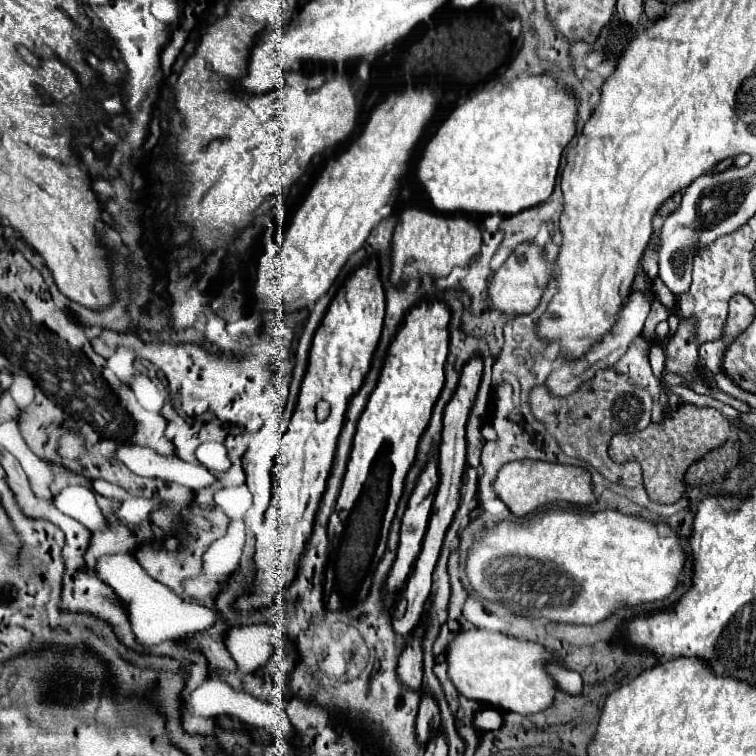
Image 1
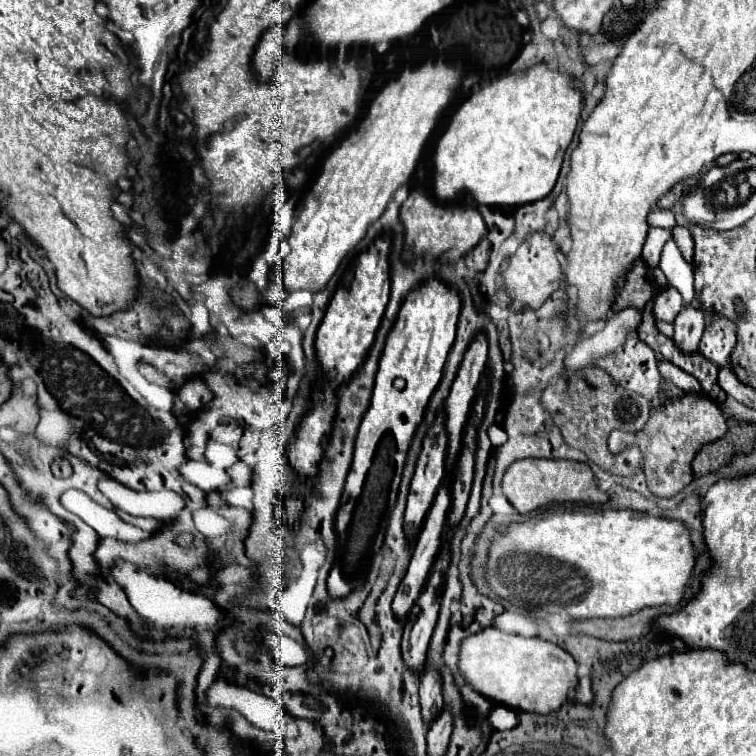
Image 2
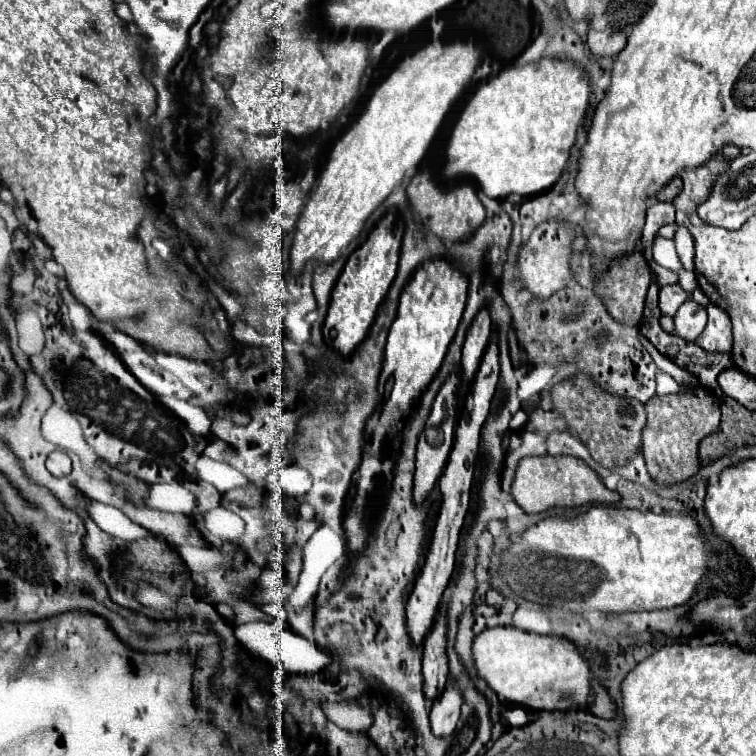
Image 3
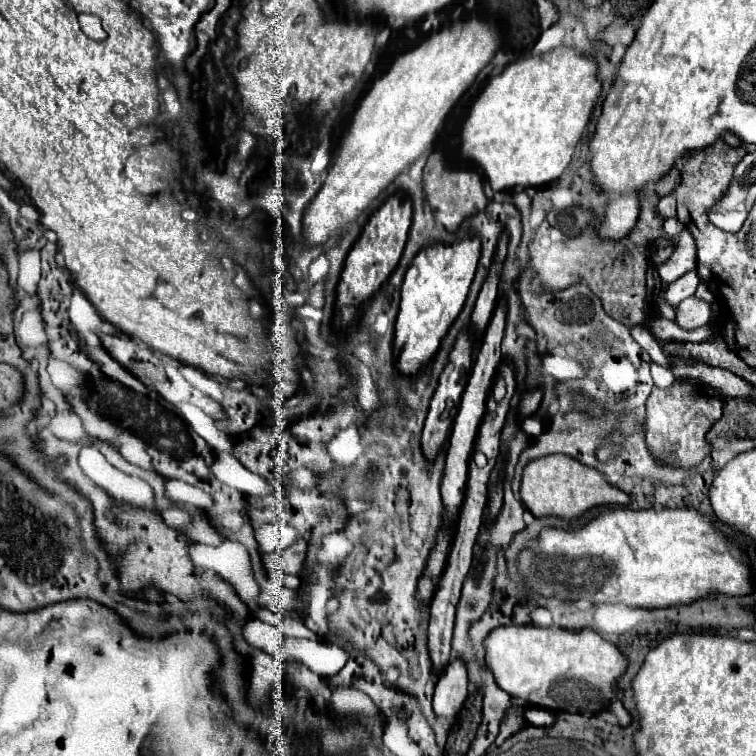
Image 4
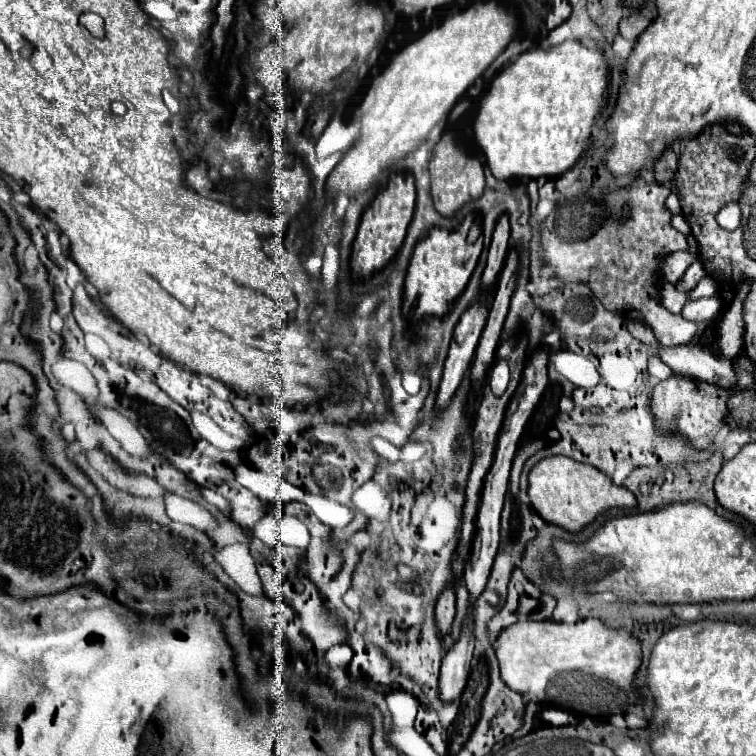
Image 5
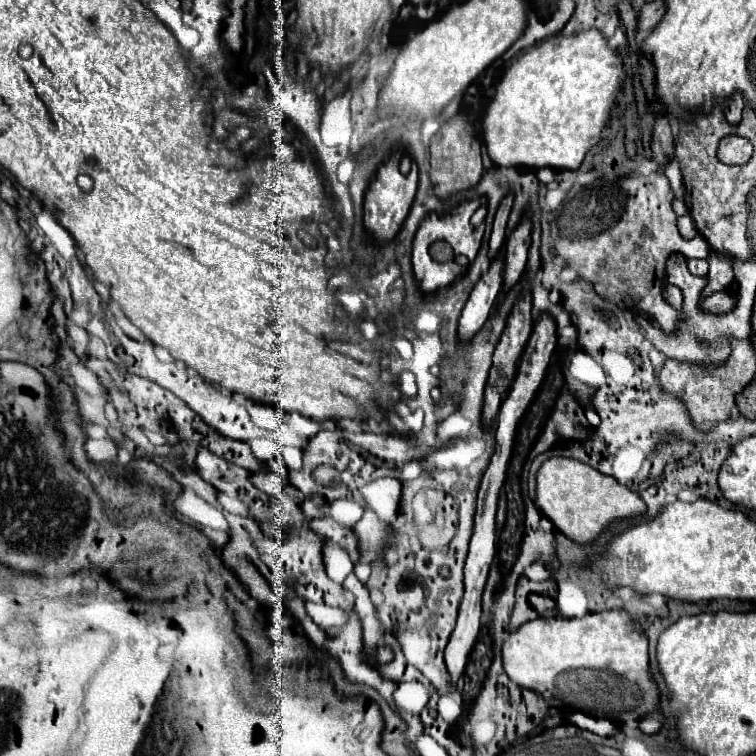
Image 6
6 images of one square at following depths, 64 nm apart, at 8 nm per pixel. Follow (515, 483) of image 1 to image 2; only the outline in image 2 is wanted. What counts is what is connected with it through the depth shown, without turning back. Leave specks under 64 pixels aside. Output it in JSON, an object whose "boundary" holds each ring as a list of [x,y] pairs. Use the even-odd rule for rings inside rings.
{"boundary":[[[518,460],[504,474],[502,490],[510,504],[520,512],[528,514],[550,502],[608,502],[610,496],[602,492],[596,478],[586,462],[576,460]]]}

